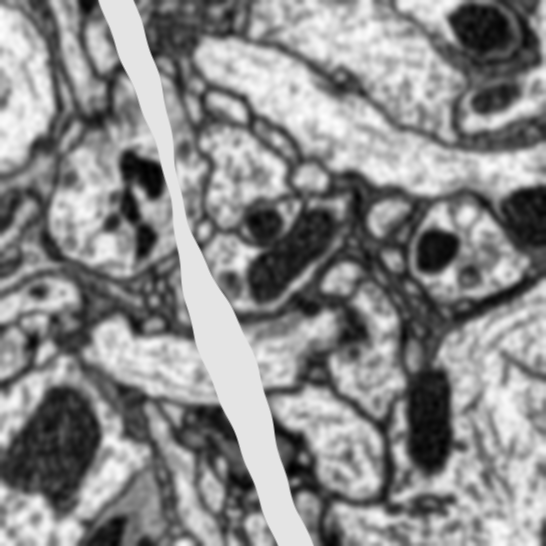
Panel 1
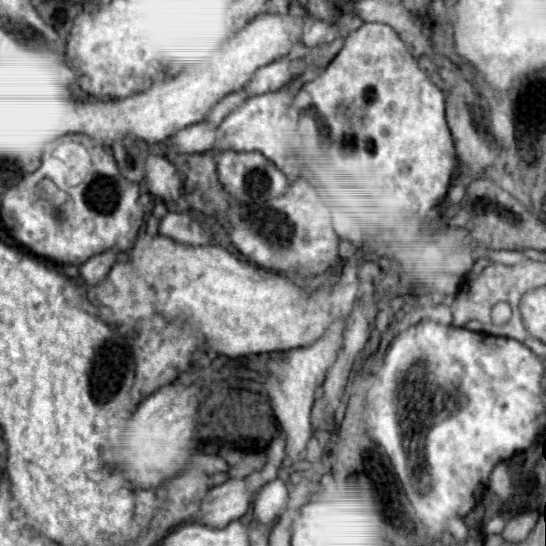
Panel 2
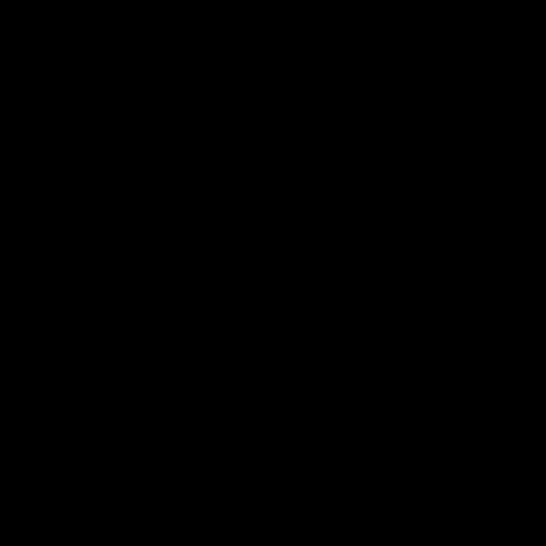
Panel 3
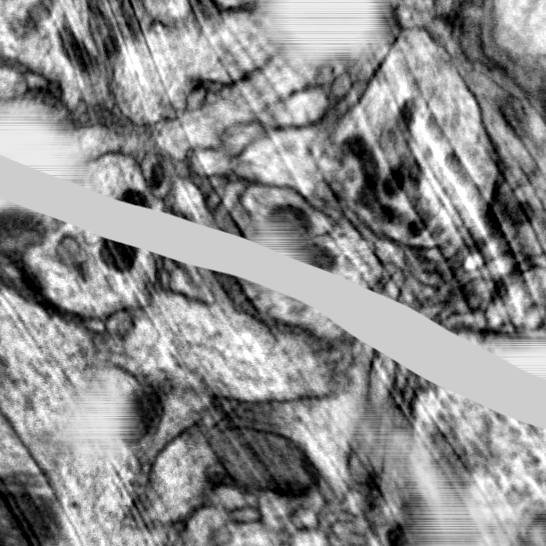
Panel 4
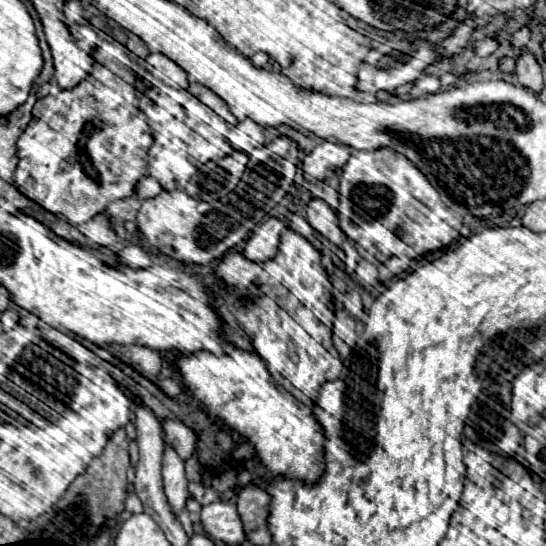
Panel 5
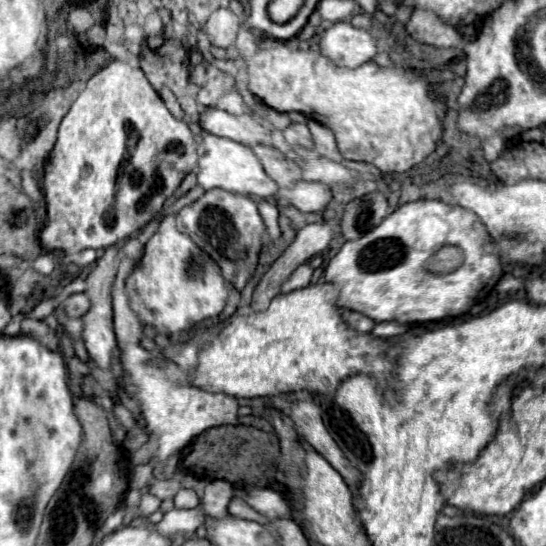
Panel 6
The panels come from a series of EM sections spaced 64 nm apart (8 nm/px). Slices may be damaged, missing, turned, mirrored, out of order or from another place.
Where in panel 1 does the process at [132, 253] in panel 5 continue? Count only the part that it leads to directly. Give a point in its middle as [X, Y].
[158, 323]

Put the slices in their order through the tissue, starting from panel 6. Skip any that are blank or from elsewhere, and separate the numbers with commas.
6, 4, 2, 1, 5

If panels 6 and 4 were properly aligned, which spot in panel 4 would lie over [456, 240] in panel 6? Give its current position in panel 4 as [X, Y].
[66, 231]

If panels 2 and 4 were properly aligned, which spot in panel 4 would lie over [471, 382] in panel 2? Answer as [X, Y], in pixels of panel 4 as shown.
[499, 437]

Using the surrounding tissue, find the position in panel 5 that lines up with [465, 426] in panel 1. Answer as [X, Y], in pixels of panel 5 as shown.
[389, 401]

